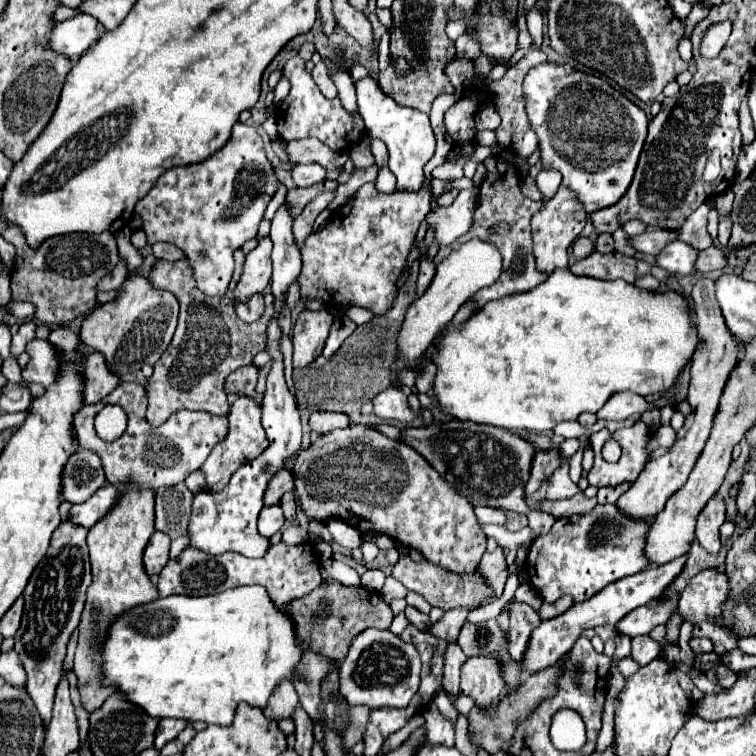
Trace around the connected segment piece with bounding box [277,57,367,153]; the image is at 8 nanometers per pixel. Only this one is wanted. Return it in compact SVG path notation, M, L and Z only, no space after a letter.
M293 57L283 67L283 77L289 79L291 91L285 101L277 107L277 127L281 139L305 139L305 137L317 137L321 143L325 143L331 151L349 151L363 135L367 135L363 121L359 119L359 113L349 113L339 97L327 99L319 87L315 85L313 77L305 69L305 61L301 57Z

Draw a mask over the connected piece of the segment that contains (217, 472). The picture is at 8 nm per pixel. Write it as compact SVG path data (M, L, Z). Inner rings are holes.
M239 397L239 399L231 405L231 409L229 409L229 433L227 433L227 437L225 437L221 443L217 443L217 445L213 447L211 455L207 457L207 461L205 461L203 467L201 467L201 471L203 471L205 477L207 477L207 489L209 489L211 493L221 491L221 489L229 483L231 475L233 475L241 465L245 465L247 461L255 459L261 451L267 449L267 435L265 435L265 431L263 431L263 427L261 427L261 411L263 411L261 403L255 401L253 397Z

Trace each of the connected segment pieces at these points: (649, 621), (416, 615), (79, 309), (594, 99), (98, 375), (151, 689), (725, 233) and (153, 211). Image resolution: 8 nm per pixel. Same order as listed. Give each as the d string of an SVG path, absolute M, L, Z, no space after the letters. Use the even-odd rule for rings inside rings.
M673 593L669 597L661 597L655 599L651 605L643 605L637 607L635 611L627 613L619 623L617 623L617 631L629 637L635 635L645 635L649 633L653 627L657 625L665 625L667 619L673 615L673 611L677 609L677 601L679 601L679 593Z
M407 605L407 619L409 619L413 625L417 625L417 627L421 627L421 629L425 629L425 631L429 631L431 625L433 625L433 623L429 621L429 615L417 611L417 609L411 607L411 605Z
M11 225L3 231L3 239L11 241L17 249L11 271L13 301L33 303L37 307L35 317L43 323L65 325L71 323L75 317L91 311L97 303L97 281L109 275L115 269L115 263L119 263L117 243L109 231L55 235L45 239L37 249L33 249L27 245L23 231Z
M567 63L535 65L523 81L523 95L529 123L539 139L543 169L557 169L563 175L563 187L577 193L577 199L581 199L581 205L589 215L617 203L633 179L637 159L647 137L649 119L645 111L629 101L621 91L613 89L605 79L577 71Z
M85 353L83 365L83 403L97 403L119 385L119 377L107 371L101 353Z
M245 585L205 597L171 595L123 613L109 631L103 659L103 683L117 683L129 701L143 707L149 715L231 725L241 701L263 709L279 683L301 679L295 669L303 659L303 647L295 635L295 623L283 609L271 603L267 589Z
M721 215L721 217L719 217L717 236L720 247L728 245L729 233L731 233L731 219L729 219L729 215Z
M235 123L233 131L231 131L231 139L227 141L227 145L223 149L219 149L215 155L211 155L209 159L205 159L201 163L165 171L157 179L153 189L137 203L135 211L143 219L141 229L145 231L149 245L153 245L157 241L167 241L167 243L173 243L179 249L183 249L183 253L187 255L187 259L195 271L195 281L197 281L199 291L207 297L225 297L225 293L229 289L229 281L233 277L233 269L235 269L233 253L239 247L243 247L243 243L257 237L257 229L263 219L265 207L271 201L277 185L279 185L277 175L273 173L271 163L265 157L263 139L255 131L255 127L245 125L245 123ZM199 251L205 251L207 259L197 259Z

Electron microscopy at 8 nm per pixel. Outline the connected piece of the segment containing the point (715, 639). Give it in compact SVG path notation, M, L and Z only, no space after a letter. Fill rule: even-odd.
M707 621L694 624L692 638L702 636L712 640L714 652L718 655L729 652L737 647L738 639L731 629L714 626ZM704 629L706 630L704 631Z

